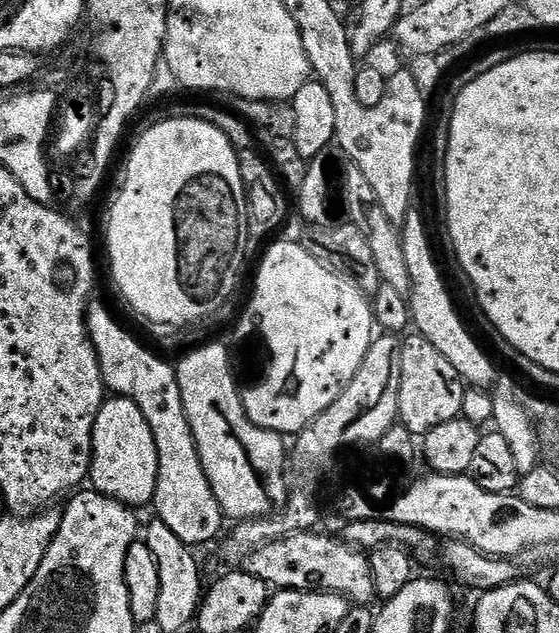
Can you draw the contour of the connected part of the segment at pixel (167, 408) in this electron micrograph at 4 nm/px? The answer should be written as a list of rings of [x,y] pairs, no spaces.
[[[90,302],[87,322],[89,339],[97,348],[106,388],[114,396],[133,399],[135,405],[143,409],[143,417],[147,417],[147,425],[151,425],[151,433],[155,437],[159,453],[159,477],[152,510],[157,510],[154,511],[156,518],[169,526],[179,541],[188,547],[200,548],[200,543],[209,543],[222,534],[221,526],[227,523],[227,516],[203,469],[197,442],[183,409],[183,397],[174,364],[164,363],[155,352],[148,351],[127,328],[121,327],[120,321],[103,304],[97,302]]]

